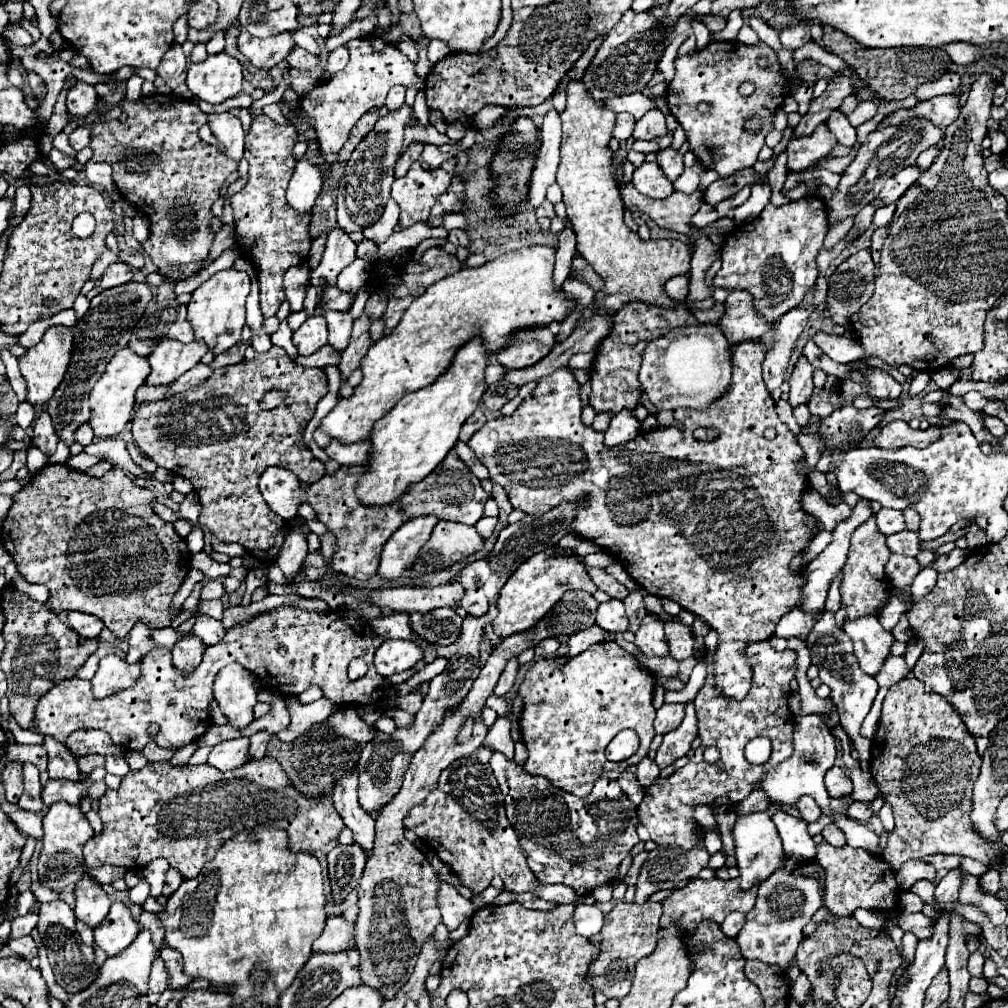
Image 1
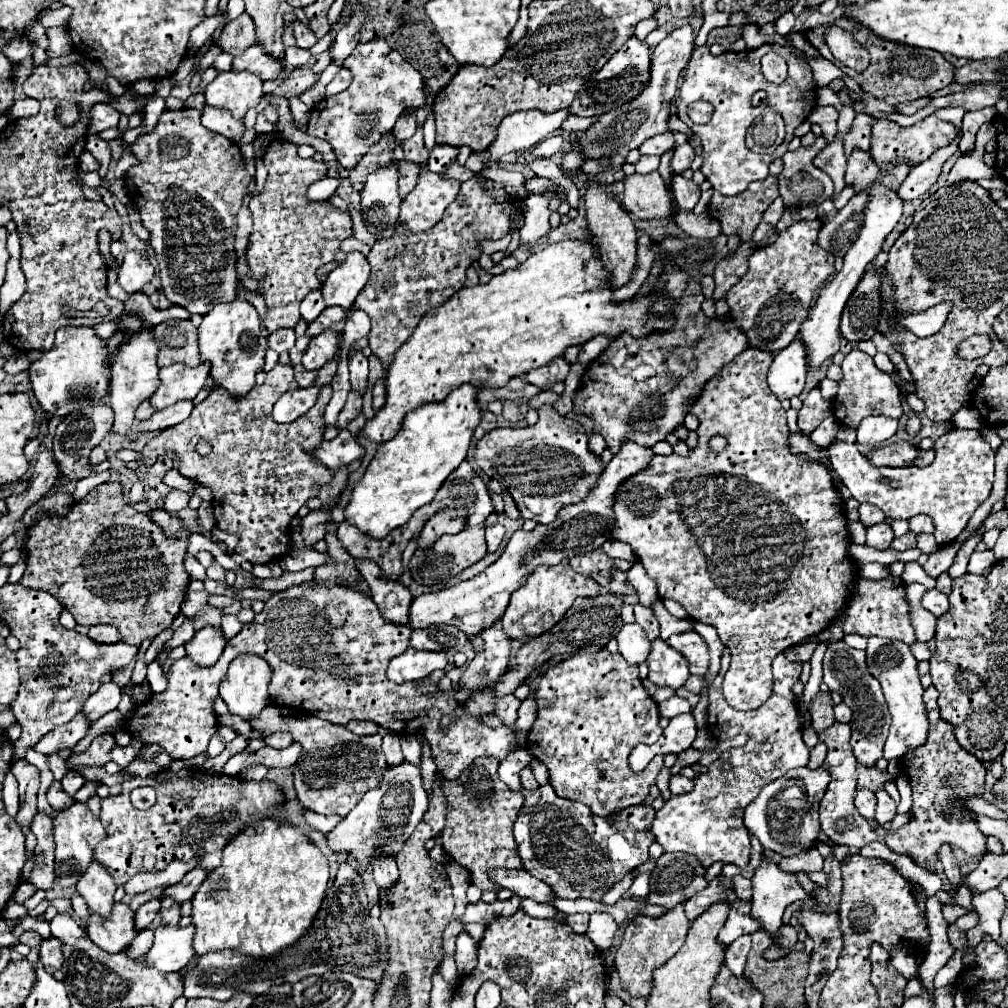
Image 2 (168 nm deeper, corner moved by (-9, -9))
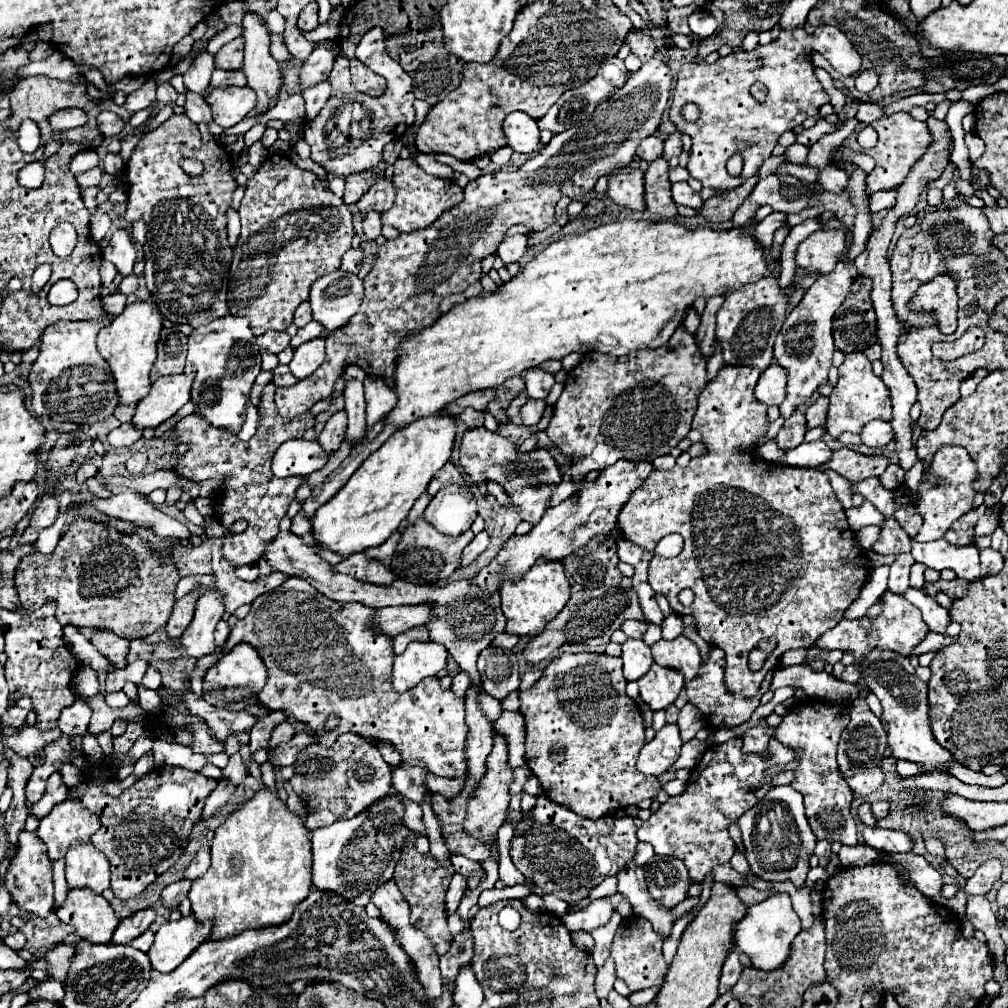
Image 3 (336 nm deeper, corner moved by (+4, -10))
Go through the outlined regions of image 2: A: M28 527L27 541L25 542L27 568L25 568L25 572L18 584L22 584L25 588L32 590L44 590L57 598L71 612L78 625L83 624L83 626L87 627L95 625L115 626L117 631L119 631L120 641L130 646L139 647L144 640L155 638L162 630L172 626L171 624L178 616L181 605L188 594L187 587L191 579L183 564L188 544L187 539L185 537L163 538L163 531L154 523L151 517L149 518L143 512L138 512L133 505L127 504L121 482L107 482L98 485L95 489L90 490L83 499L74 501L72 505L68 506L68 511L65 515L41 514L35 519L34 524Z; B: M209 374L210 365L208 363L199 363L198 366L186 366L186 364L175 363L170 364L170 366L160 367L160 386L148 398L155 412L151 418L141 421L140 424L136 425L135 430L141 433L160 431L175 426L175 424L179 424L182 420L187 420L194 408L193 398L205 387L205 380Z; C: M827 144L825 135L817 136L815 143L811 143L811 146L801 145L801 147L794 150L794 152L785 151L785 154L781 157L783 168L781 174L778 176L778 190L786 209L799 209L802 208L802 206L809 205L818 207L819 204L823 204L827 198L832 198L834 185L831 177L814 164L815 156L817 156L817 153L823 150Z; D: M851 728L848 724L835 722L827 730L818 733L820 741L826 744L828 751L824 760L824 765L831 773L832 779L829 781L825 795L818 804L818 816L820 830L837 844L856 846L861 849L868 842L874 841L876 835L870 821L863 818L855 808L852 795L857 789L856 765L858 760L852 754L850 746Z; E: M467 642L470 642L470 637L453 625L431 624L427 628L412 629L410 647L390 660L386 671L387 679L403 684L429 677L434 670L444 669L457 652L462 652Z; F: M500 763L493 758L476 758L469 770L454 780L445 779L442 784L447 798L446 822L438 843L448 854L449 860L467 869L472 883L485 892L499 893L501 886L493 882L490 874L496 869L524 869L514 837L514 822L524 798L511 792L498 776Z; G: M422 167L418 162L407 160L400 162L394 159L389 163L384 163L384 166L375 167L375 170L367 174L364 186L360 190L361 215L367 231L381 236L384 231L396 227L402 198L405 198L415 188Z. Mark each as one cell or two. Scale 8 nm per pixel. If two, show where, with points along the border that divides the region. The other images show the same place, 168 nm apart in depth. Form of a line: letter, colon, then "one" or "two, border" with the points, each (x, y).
A: one
B: two, border (192, 400), (178, 399), (171, 405), (155, 411)
C: one
D: one
E: two, border (410, 647), (421, 650), (442, 651), (450, 660)
F: one
G: two, border (400, 162), (398, 166), (397, 190), (401, 199)

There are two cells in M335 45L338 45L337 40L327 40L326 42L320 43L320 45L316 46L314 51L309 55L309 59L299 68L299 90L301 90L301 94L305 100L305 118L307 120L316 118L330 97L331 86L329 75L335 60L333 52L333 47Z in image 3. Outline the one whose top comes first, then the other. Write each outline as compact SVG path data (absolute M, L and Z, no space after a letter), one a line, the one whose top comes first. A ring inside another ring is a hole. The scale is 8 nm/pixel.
M327 40L320 43L309 55L309 59L299 68L298 79L301 92L309 87L317 86L318 83L329 80L335 60L333 52L335 45L338 45L337 40Z
M326 80L326 82L318 83L317 86L309 87L301 94L305 100L305 118L307 120L314 119L330 97L330 82Z

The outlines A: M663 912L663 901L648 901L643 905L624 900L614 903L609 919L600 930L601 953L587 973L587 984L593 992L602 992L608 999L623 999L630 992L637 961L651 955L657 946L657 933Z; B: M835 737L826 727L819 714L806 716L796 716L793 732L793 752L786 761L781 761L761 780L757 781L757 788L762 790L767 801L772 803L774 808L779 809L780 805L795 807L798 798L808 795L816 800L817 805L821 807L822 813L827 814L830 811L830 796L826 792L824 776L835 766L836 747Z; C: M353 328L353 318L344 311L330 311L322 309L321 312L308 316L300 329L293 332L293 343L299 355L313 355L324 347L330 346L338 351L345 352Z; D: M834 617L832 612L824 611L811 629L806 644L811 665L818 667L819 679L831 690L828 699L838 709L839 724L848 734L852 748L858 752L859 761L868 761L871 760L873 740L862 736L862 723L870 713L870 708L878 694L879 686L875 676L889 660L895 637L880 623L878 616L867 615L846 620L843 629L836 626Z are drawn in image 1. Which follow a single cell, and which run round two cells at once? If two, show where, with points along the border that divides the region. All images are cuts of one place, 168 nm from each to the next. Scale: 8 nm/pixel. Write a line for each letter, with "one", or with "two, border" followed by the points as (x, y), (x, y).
A: one
B: one
C: two, border (321, 311), (326, 321), (328, 343)
D: two, border (843, 629), (844, 633), (851, 640), (859, 666), (865, 672), (874, 676)

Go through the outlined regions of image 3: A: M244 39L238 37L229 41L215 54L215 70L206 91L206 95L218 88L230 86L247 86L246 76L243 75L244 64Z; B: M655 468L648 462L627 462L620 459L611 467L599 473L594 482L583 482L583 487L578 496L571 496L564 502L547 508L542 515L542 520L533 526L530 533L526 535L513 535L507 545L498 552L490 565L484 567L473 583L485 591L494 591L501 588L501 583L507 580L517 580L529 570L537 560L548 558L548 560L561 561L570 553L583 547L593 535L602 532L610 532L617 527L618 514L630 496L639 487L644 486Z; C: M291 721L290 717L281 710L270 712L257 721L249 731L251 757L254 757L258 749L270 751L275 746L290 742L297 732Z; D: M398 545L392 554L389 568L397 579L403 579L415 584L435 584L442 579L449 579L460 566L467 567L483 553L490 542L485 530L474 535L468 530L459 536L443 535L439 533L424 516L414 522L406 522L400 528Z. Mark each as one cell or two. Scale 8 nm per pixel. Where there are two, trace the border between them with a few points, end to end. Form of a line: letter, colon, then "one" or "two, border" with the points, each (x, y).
A: two, border (215, 68), (229, 70), (242, 70)
B: one
C: two, border (289, 719), (282, 720), (272, 730), (268, 742), (270, 748)
D: two, border (475, 535), (462, 550), (460, 555), (461, 565)

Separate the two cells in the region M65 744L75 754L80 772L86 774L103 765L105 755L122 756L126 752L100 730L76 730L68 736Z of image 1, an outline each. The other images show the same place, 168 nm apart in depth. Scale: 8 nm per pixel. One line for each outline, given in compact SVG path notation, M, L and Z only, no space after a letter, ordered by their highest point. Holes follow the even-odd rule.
M76 730L65 741L66 747L71 748L75 756L100 754L122 756L126 750L111 742L109 736L100 730Z
M100 754L77 755L76 758L80 772L86 774L105 763L105 756Z

